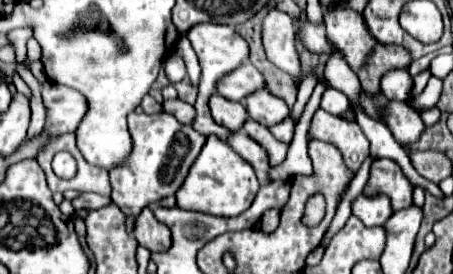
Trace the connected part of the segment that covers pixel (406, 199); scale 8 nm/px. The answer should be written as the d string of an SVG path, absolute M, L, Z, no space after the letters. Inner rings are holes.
M377 158L371 164L371 178L365 186L365 194L387 194L393 210L403 210L413 204L413 184L403 174L401 166L389 158Z

